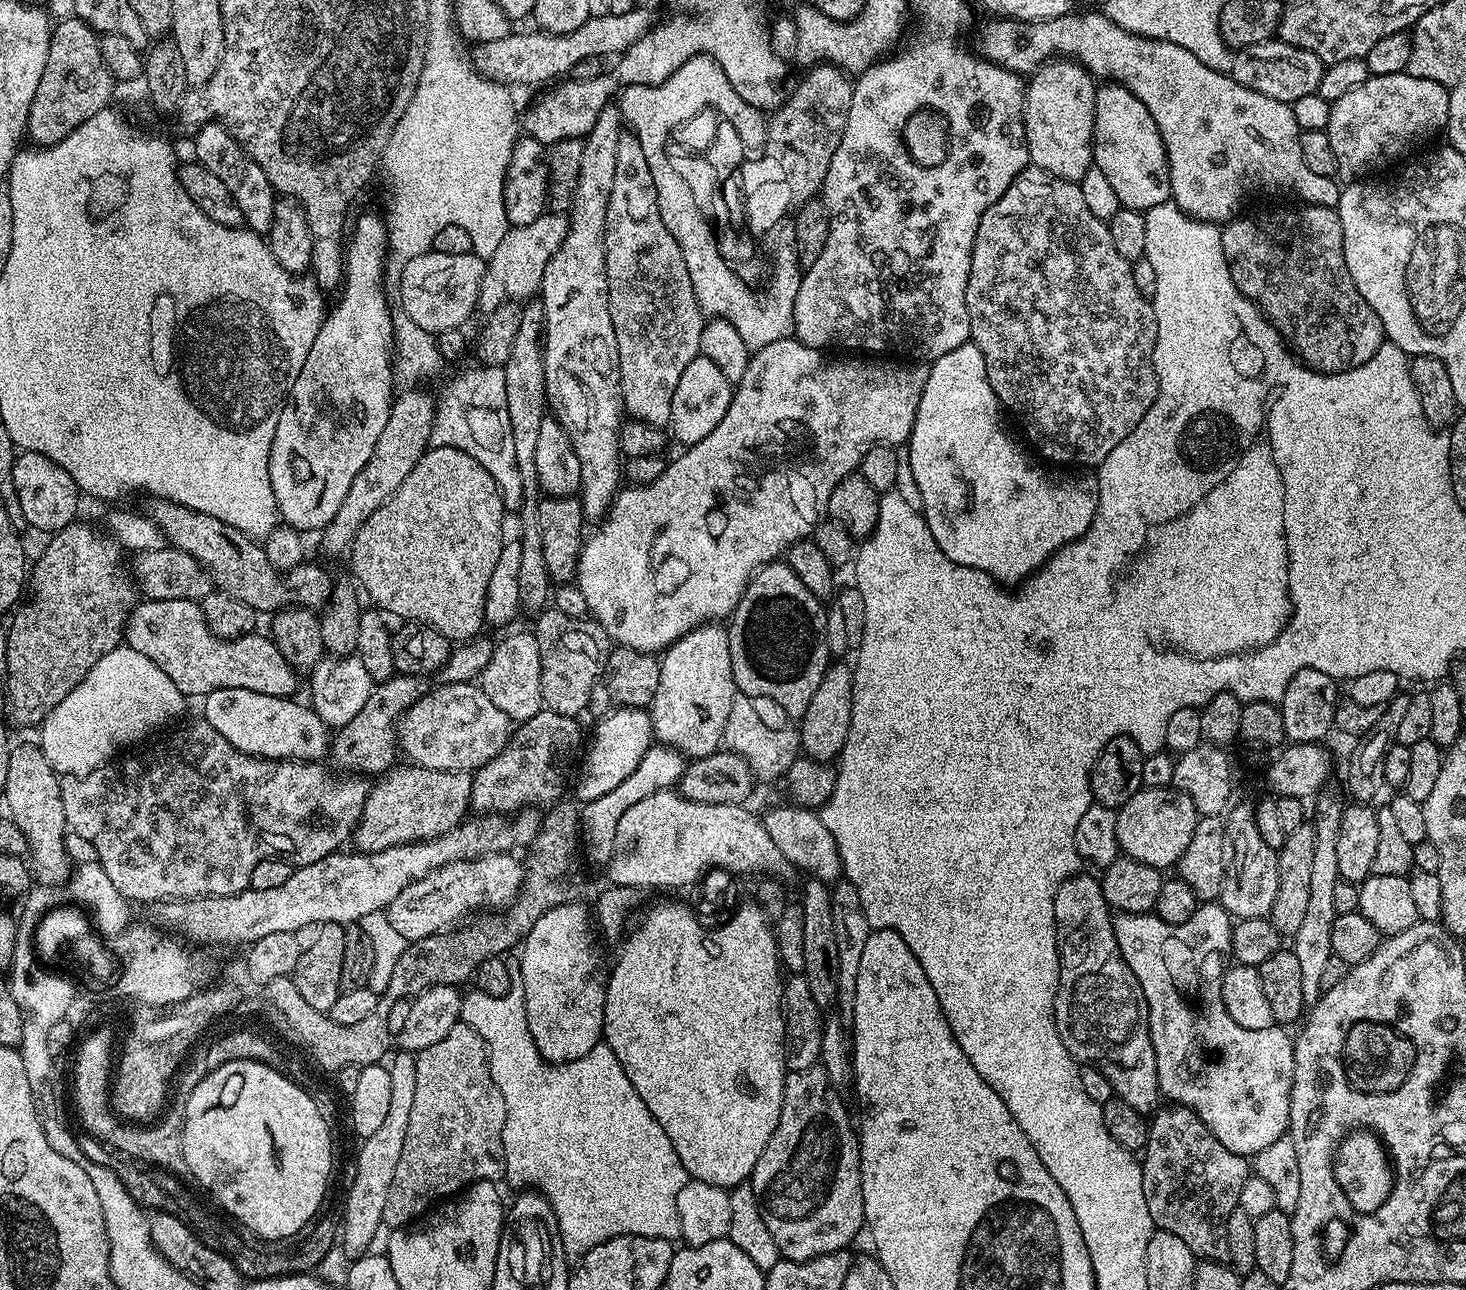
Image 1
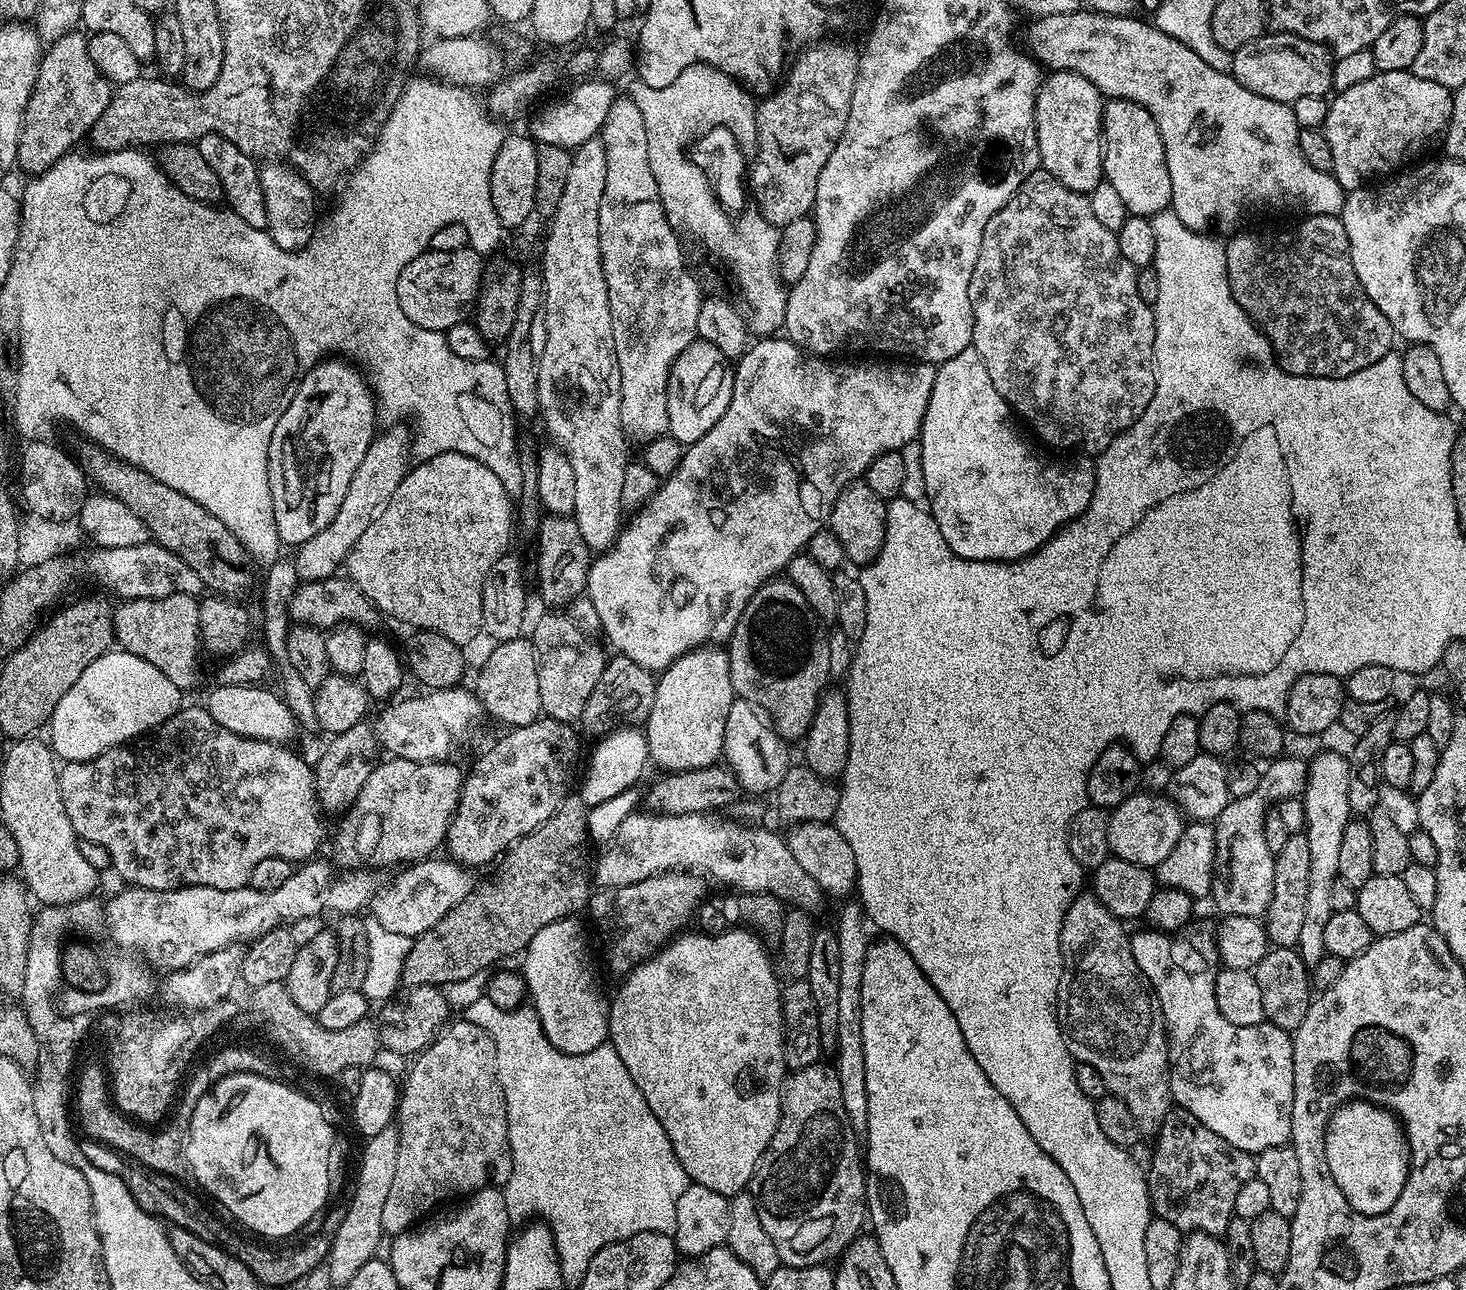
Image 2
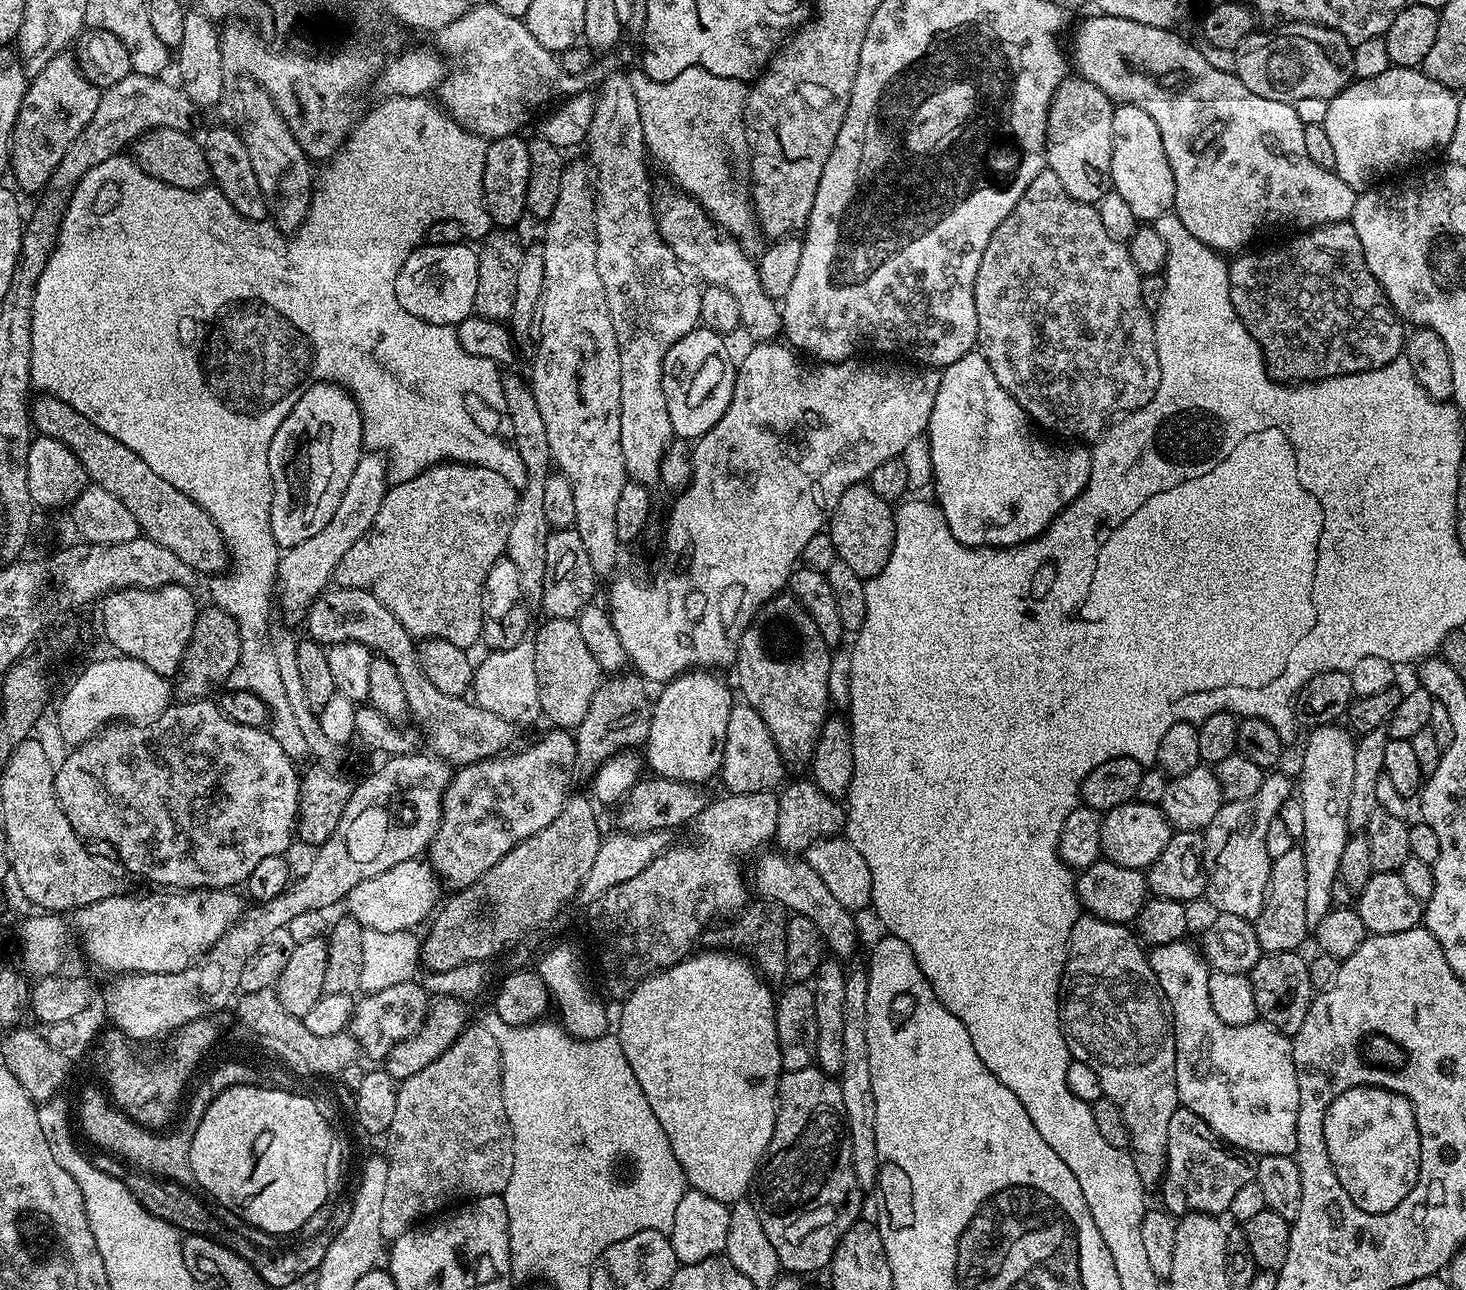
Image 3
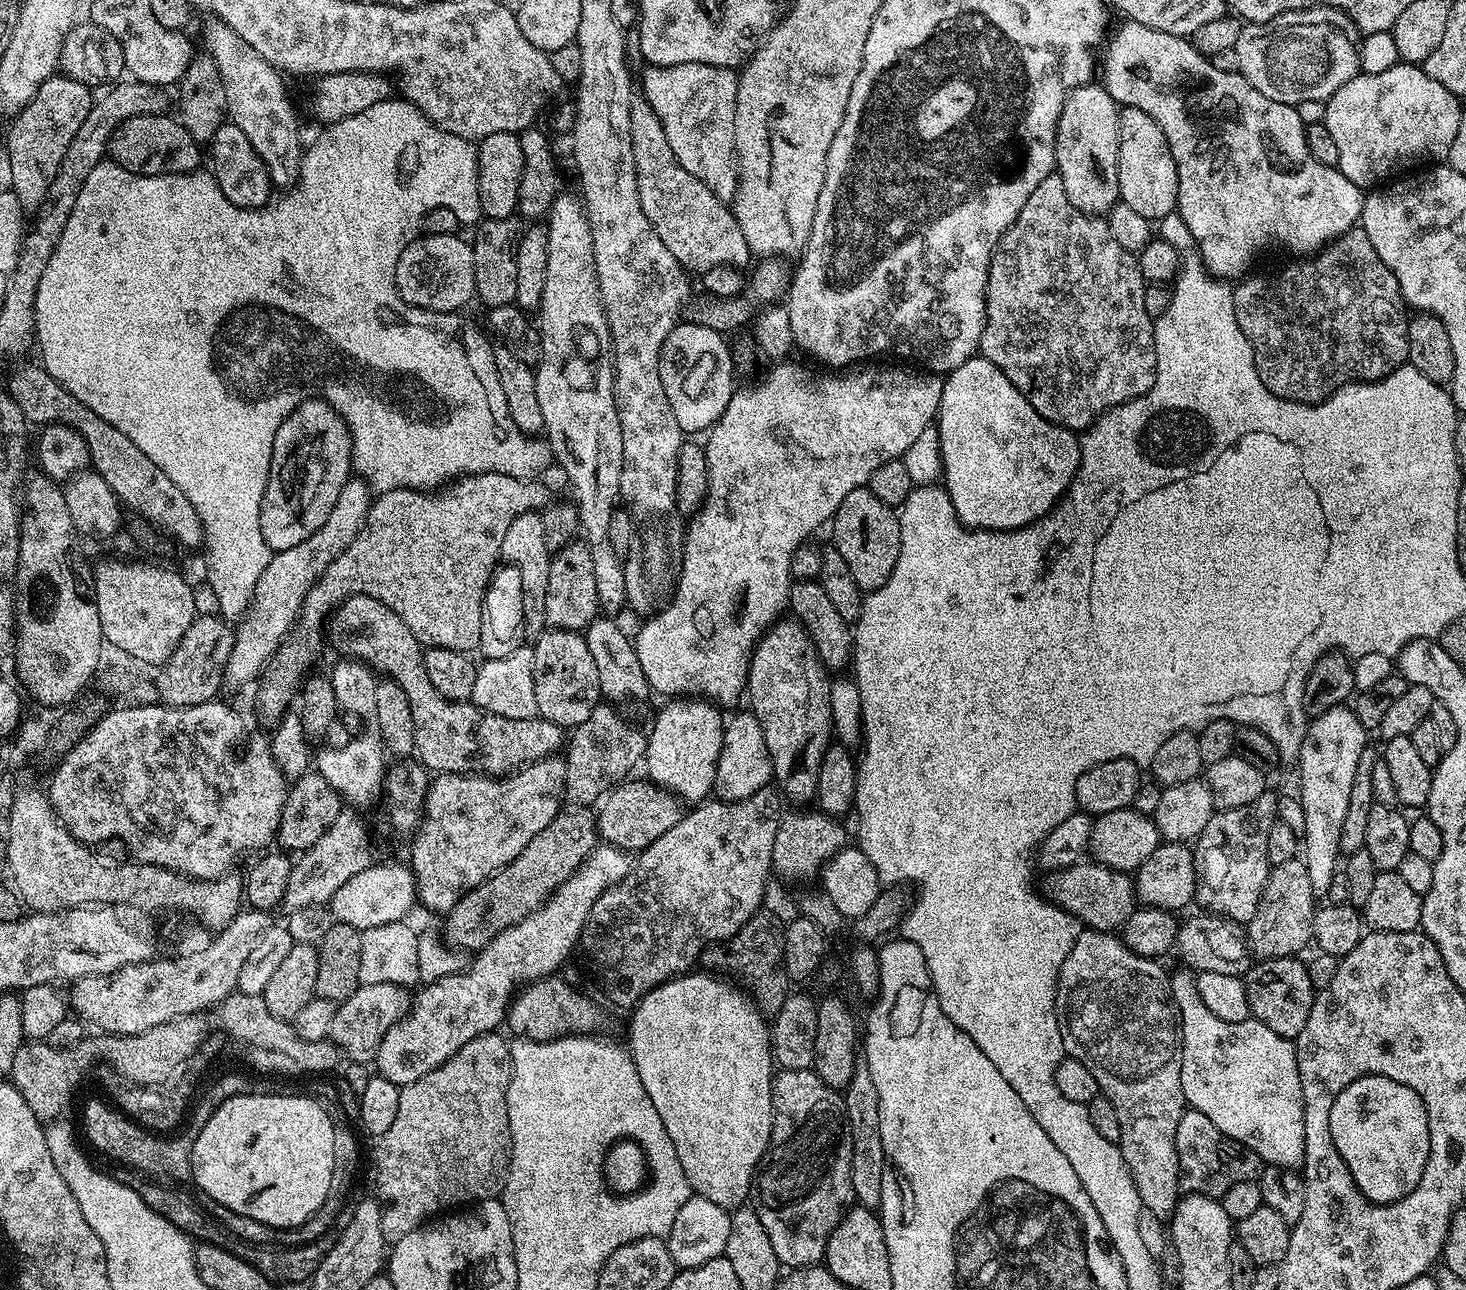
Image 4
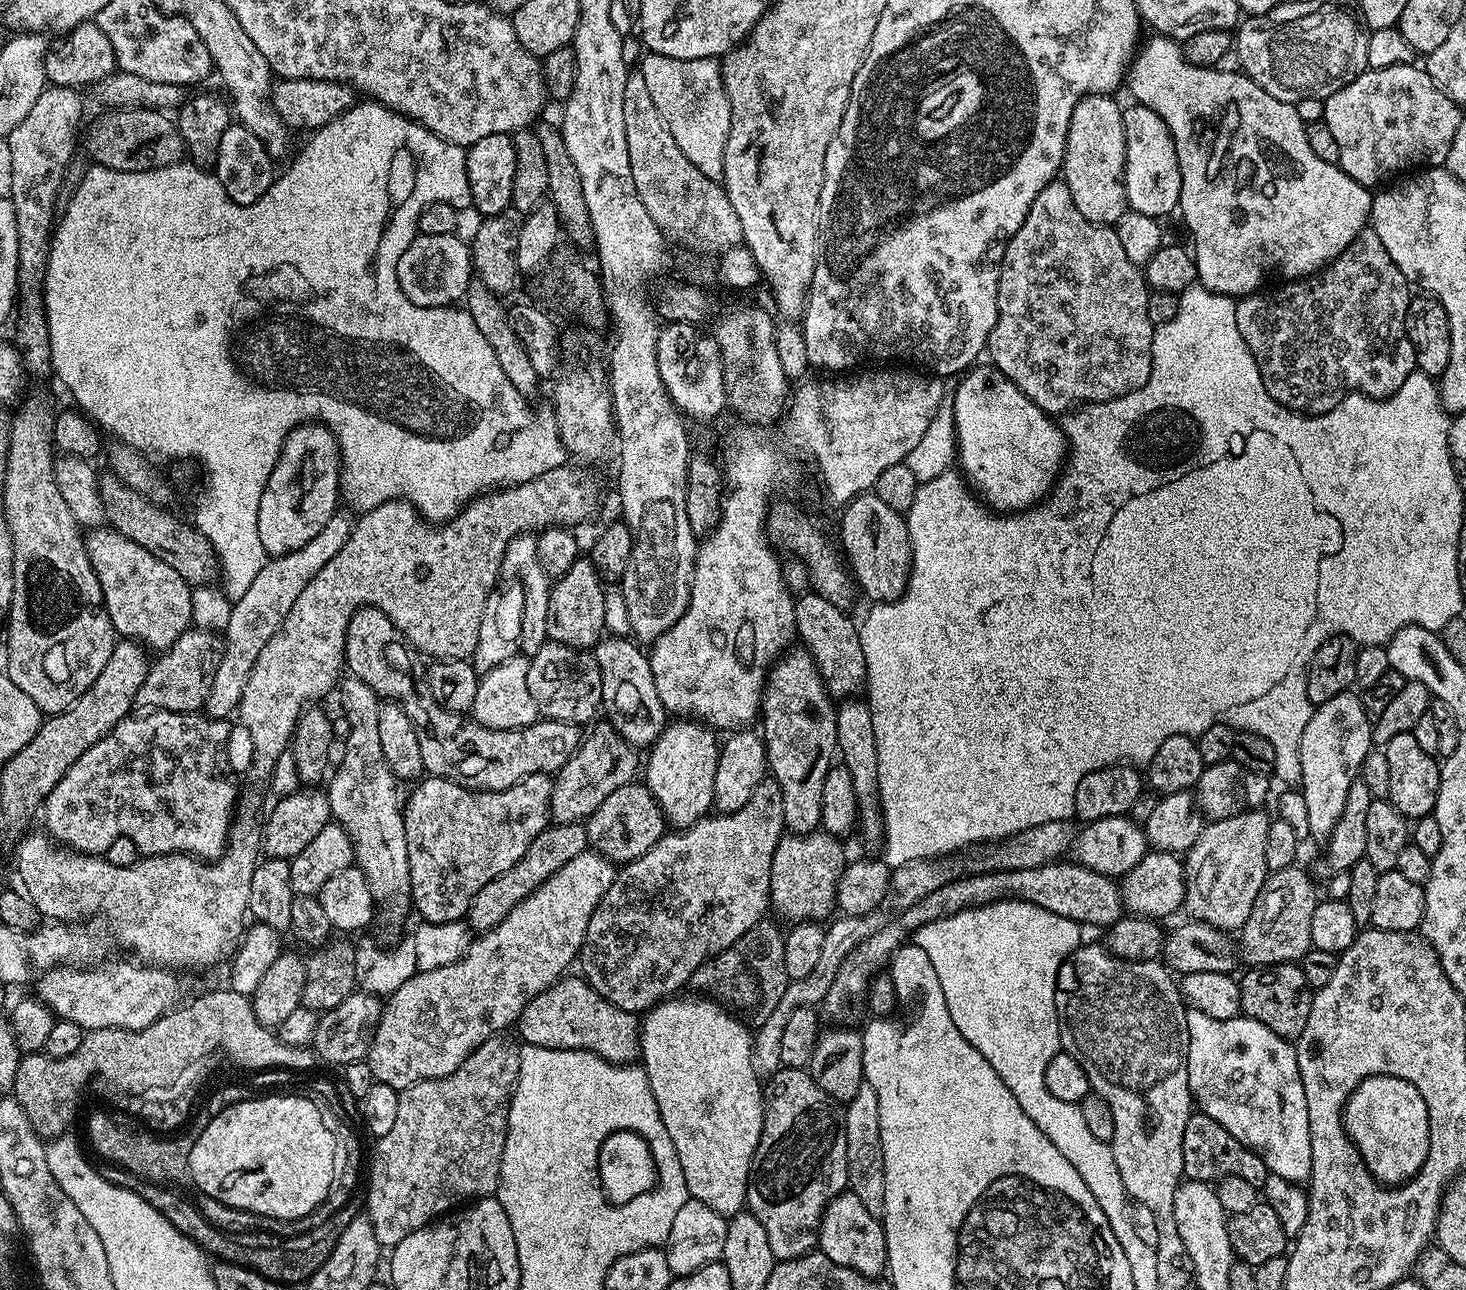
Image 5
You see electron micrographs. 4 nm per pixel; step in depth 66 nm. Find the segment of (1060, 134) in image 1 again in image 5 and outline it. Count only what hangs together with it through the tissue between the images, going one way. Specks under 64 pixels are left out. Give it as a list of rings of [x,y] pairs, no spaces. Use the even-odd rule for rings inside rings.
[[[1111,95],[1084,96],[1070,114],[1070,130],[1064,143],[1062,178],[1070,186],[1074,206],[1082,218],[1095,224],[1114,226],[1129,211],[1124,185],[1126,134],[1122,104]]]

